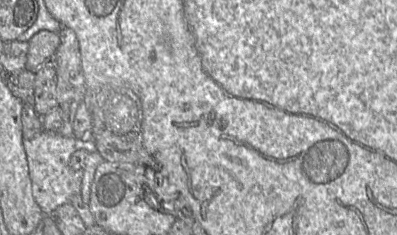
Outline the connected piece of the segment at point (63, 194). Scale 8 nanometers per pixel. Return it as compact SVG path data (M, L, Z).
M42 131L31 139L23 138L23 146L32 183L32 195L45 215L50 215L57 207L70 203L74 195L81 194L83 169L72 169L69 161L71 155L77 150L84 149L89 153L98 151L90 135L76 138L66 137L58 132Z

